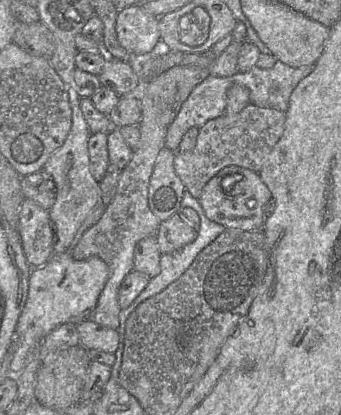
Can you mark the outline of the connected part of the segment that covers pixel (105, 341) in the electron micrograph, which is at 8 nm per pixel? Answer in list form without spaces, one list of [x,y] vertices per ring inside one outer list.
[[[91,320],[77,325],[80,344],[86,349],[115,353],[118,347],[118,333],[115,329],[101,326]]]

